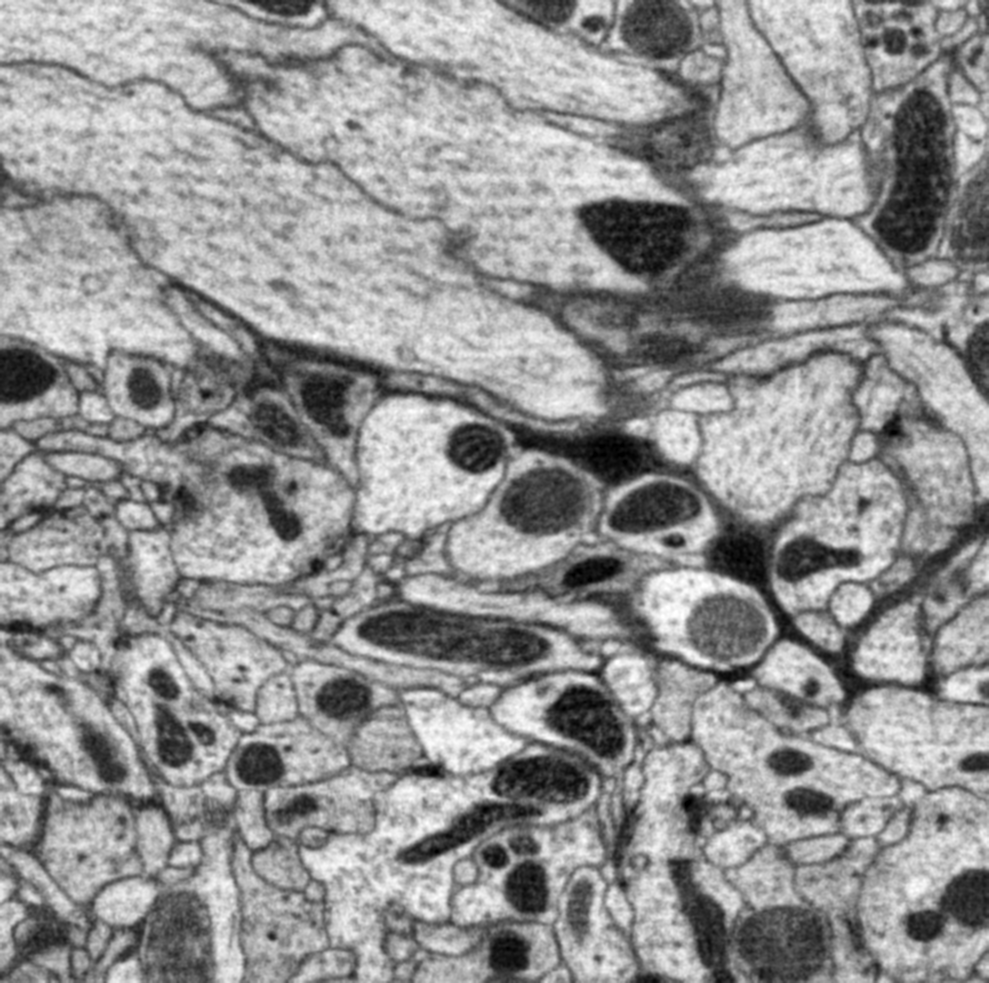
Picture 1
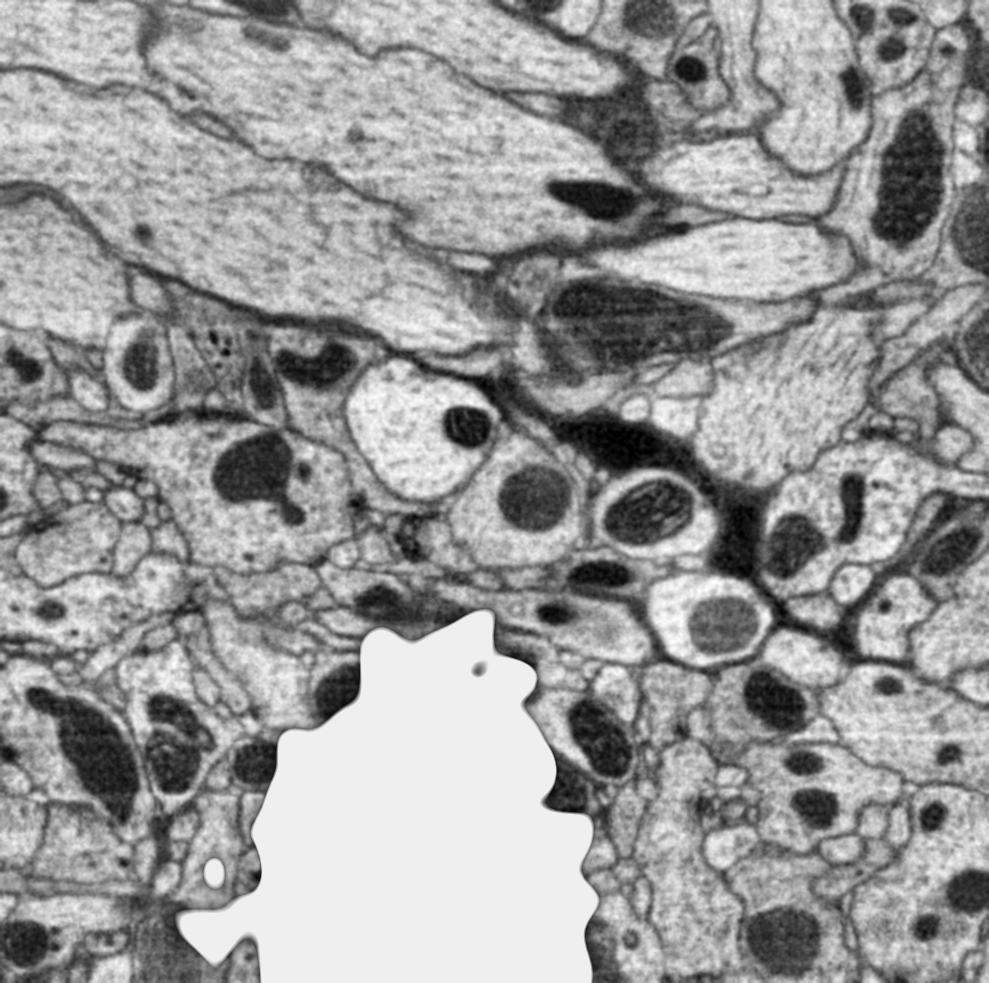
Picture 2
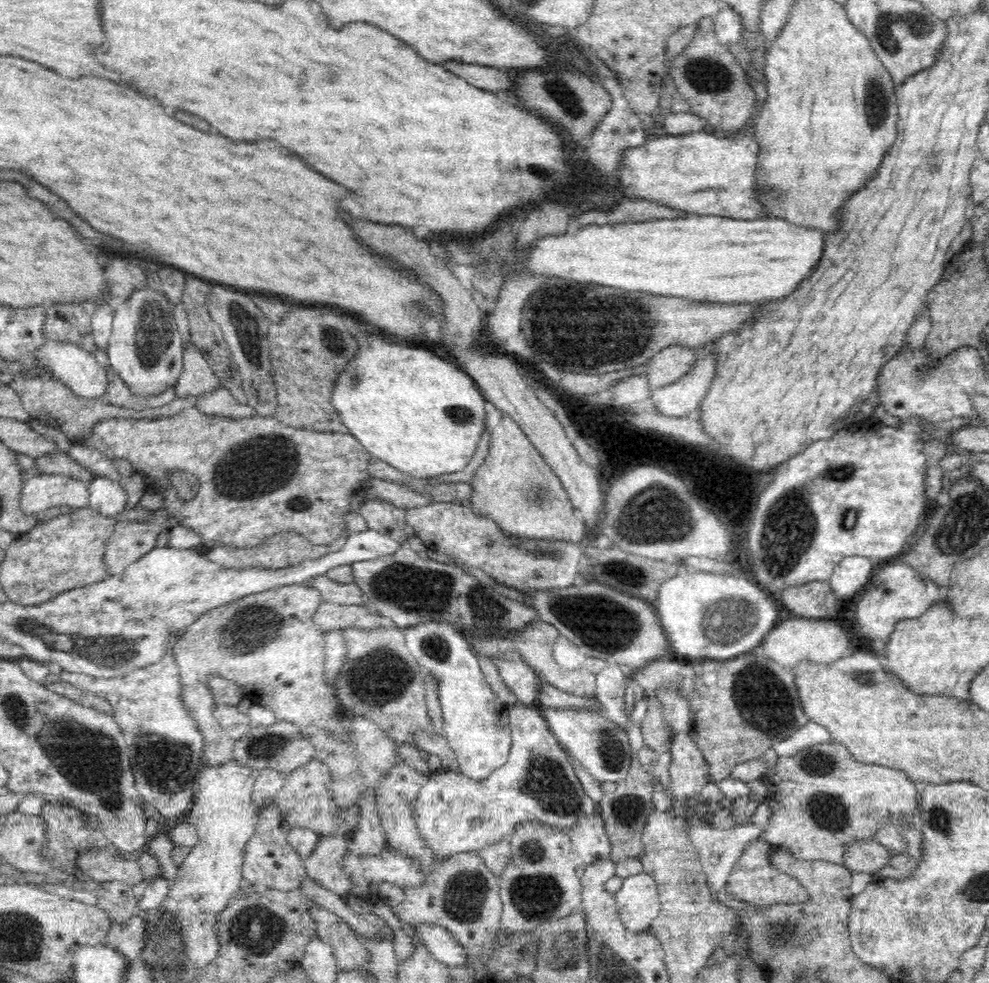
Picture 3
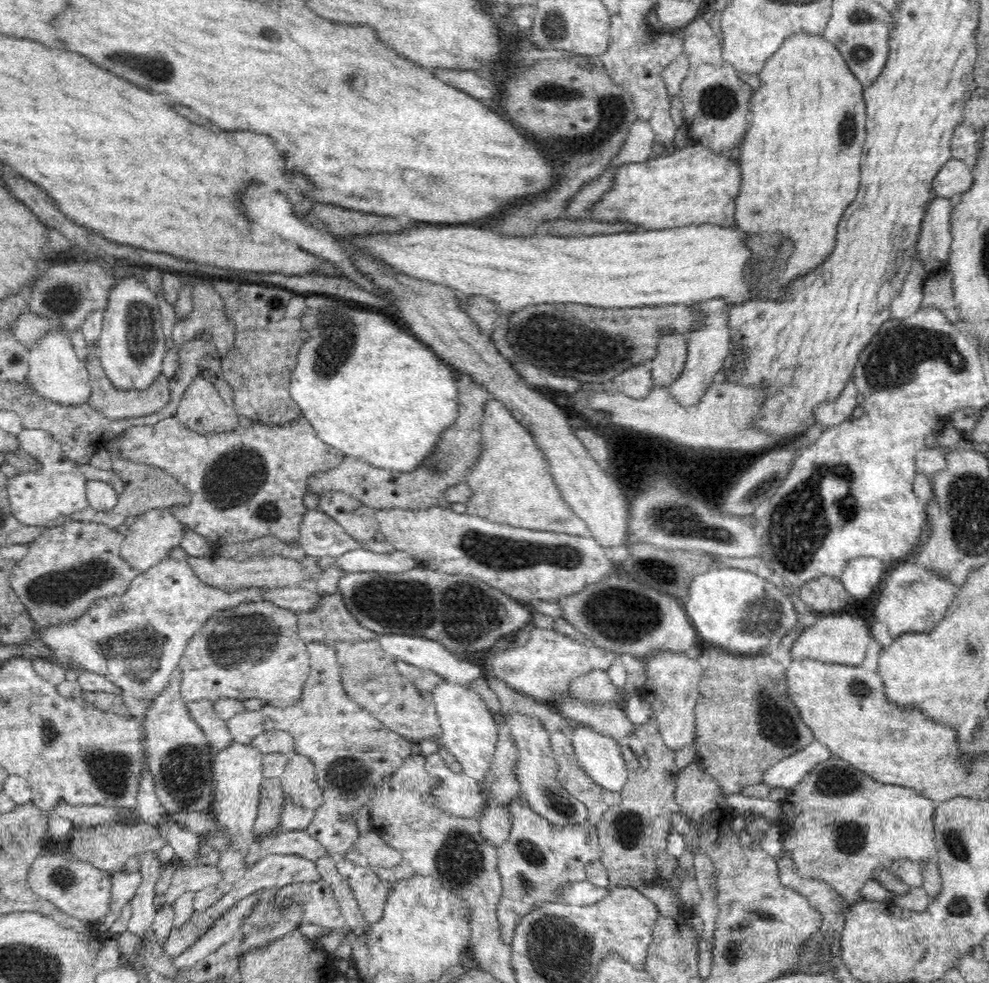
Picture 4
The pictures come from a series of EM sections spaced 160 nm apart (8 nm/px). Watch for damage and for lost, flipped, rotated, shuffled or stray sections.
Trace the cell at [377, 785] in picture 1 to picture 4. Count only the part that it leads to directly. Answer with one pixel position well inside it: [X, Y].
[298, 781]

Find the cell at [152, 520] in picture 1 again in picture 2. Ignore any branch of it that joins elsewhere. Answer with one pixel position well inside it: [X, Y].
[123, 502]

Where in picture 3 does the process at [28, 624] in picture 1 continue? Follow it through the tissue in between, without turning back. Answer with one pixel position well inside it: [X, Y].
[105, 630]

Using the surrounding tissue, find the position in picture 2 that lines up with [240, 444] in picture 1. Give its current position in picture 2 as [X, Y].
[242, 435]

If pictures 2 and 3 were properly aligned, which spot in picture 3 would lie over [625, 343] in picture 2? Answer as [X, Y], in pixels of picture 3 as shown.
[623, 342]

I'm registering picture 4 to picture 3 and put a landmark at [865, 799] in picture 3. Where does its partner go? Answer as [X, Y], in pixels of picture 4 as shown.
[870, 816]

